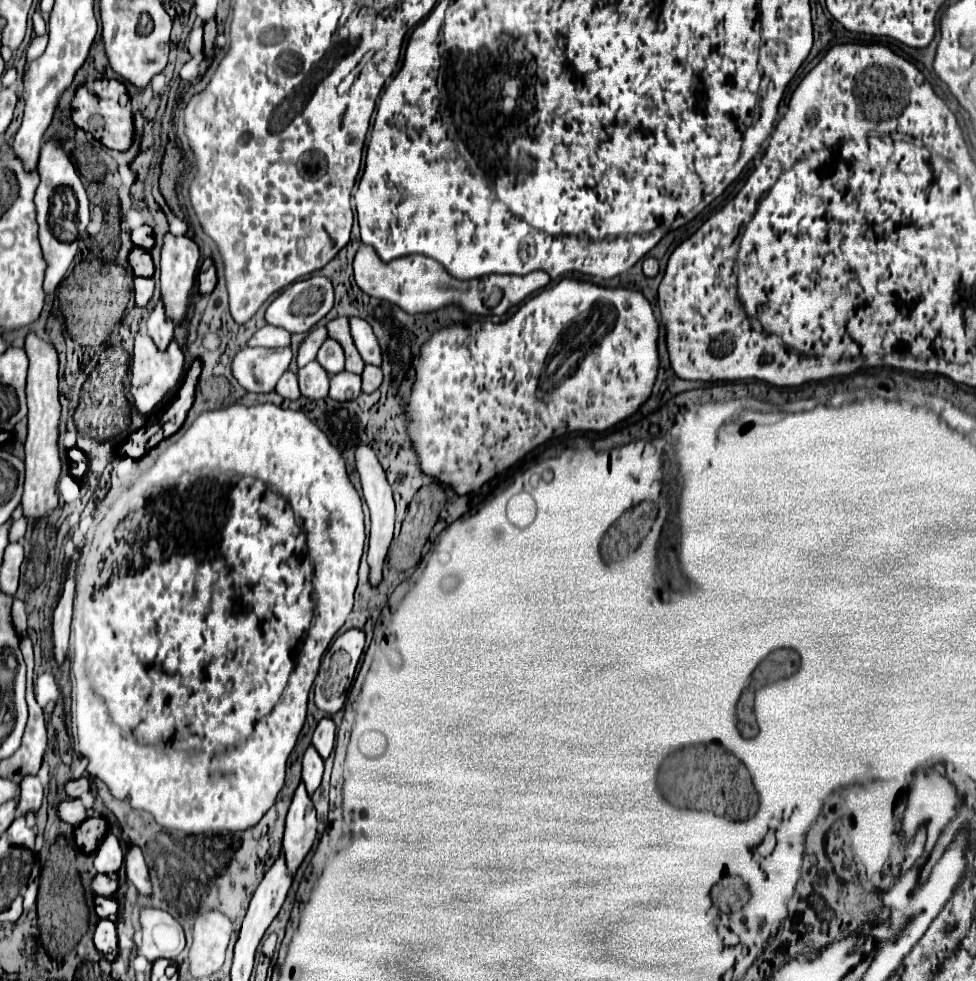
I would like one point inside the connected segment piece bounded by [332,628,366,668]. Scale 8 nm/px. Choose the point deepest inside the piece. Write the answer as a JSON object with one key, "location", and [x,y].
{"location":[352,641]}

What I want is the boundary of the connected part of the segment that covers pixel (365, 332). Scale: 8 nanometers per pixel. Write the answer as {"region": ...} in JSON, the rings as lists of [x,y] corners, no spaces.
{"region":[[[352,318],[350,330],[352,330],[354,344],[356,344],[360,356],[364,358],[364,362],[380,366],[382,364],[382,348],[380,348],[380,342],[378,342],[372,326],[364,318]]]}

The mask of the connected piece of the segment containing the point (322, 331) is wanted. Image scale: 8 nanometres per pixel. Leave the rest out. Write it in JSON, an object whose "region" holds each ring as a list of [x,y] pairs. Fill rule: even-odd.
{"region":[[[324,326],[314,328],[314,330],[306,336],[306,340],[302,342],[302,346],[300,346],[300,350],[298,350],[298,366],[300,366],[300,368],[304,368],[308,362],[316,360],[316,354],[318,354],[318,350],[320,350],[320,346],[324,344],[326,338],[328,338],[328,330],[326,330]]]}

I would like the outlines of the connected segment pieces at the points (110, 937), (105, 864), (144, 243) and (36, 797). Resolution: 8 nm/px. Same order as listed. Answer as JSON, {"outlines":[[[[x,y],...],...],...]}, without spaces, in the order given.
{"outlines":[[[[100,920],[94,932],[94,944],[98,952],[102,952],[110,962],[118,956],[118,930],[112,920]]],[[[108,834],[96,852],[94,868],[100,874],[116,874],[122,868],[122,864],[124,864],[124,848],[120,846],[120,840],[114,834]]],[[[142,226],[132,230],[132,242],[144,250],[150,250],[154,246],[154,236],[152,236],[152,228],[150,226]]],[[[24,776],[22,778],[22,792],[20,792],[20,812],[26,814],[30,810],[38,810],[43,801],[43,785],[38,776]]]]}

